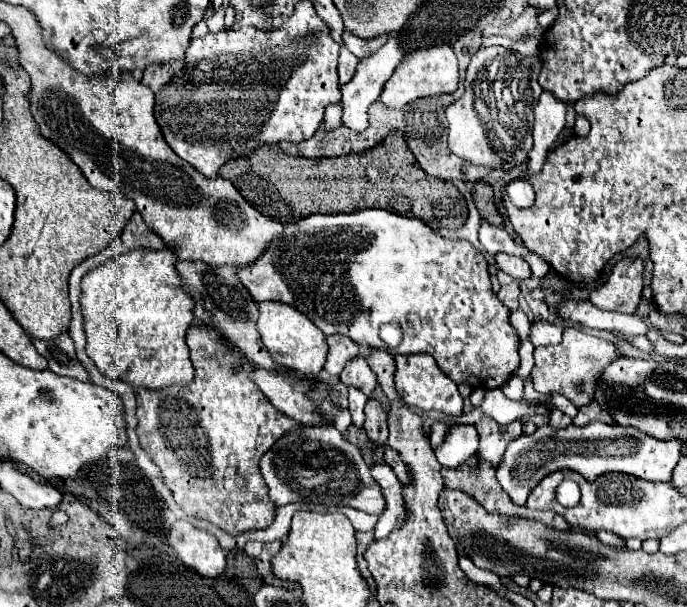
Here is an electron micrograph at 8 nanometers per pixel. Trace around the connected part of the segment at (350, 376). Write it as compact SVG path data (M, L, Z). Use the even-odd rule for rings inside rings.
M358 355L356 359L352 359L344 371L340 373L340 381L348 387L356 387L360 389L364 395L370 395L376 389L376 379L374 379L374 371L370 371L370 367L366 365L366 359L362 355Z

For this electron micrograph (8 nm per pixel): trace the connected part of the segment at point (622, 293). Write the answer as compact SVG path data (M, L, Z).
M624 259L612 269L608 283L596 287L590 293L590 303L604 311L634 313L640 303L644 263L640 259Z

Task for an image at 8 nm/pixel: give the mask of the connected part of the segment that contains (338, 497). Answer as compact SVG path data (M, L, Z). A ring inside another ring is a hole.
M300 427L282 435L260 459L260 473L270 489L274 505L322 503L348 505L380 515L384 507L378 483L370 479L370 469L356 445L348 443L334 427Z

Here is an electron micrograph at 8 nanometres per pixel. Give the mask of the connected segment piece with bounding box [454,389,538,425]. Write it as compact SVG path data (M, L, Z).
M488 389L484 401L474 407L470 413L454 417L454 423L478 423L484 417L498 421L500 425L508 425L516 419L524 419L538 413L538 407L526 405L524 401L510 401L500 389Z

